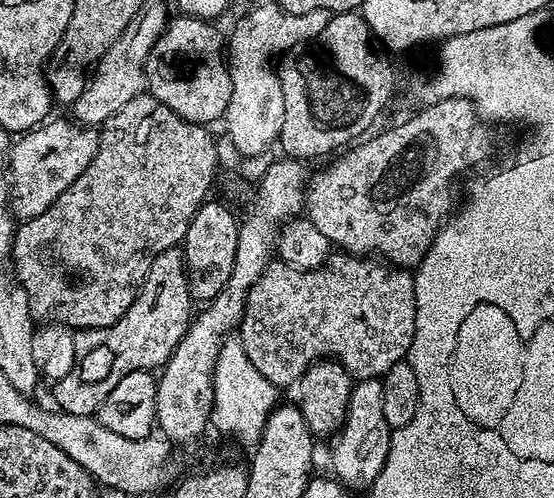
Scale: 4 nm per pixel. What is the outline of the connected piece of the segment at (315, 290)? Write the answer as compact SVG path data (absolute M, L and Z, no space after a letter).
M336 252L319 270L299 270L286 262L273 260L248 289L244 315L238 327L238 341L251 363L277 388L284 388L291 382L292 385L299 383L300 377L312 365L327 358L339 360L353 379L383 379L394 364L407 359L414 340L415 283L415 277L407 269L389 268L372 256Z

